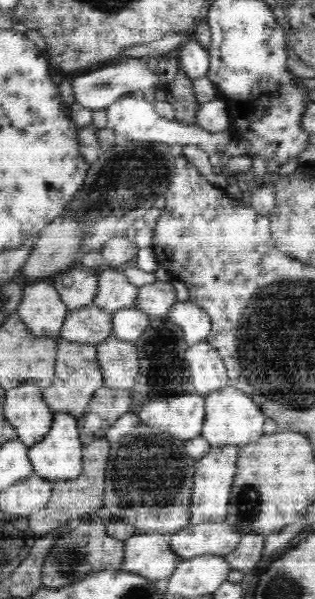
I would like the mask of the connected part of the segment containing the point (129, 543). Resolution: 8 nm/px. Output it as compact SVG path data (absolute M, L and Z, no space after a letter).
M160 532L134 533L123 541L125 559L121 570L136 572L152 580L168 578L182 558L170 548L169 535Z

